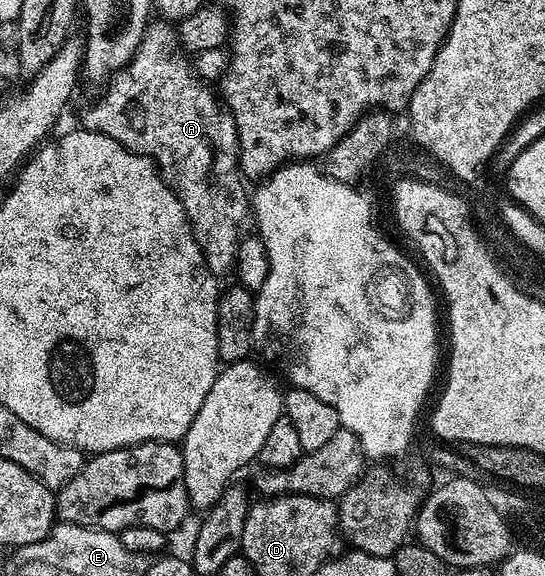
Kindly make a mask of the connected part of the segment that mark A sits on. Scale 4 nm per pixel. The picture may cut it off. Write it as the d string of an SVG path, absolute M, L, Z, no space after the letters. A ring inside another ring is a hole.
M165 20L151 21L134 59L105 83L106 91L87 108L81 125L116 140L133 154L141 154L154 163L184 208L190 230L204 256L204 264L208 264L216 276L229 275L233 271L240 235L243 233L242 221L248 218L248 190L246 194L238 169L238 133L230 111L219 101L215 91L213 94L194 75L189 61L191 59L179 47L175 27Z

